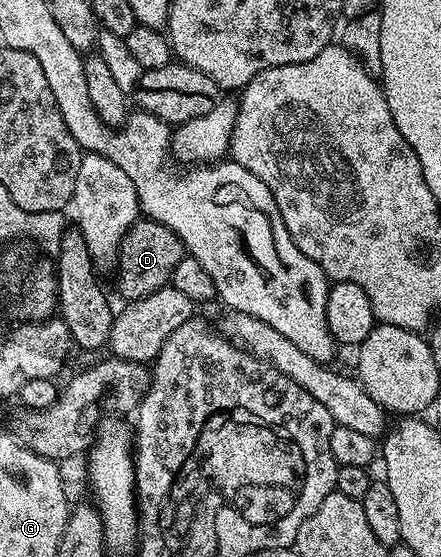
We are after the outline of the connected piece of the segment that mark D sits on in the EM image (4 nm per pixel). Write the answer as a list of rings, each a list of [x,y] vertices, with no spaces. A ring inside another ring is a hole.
[[[138,218],[118,247],[116,272],[118,271],[118,291],[123,295],[123,300],[142,299],[148,293],[156,293],[167,286],[176,265],[180,265],[183,254],[180,237],[176,237],[168,225],[160,225],[155,219]]]

